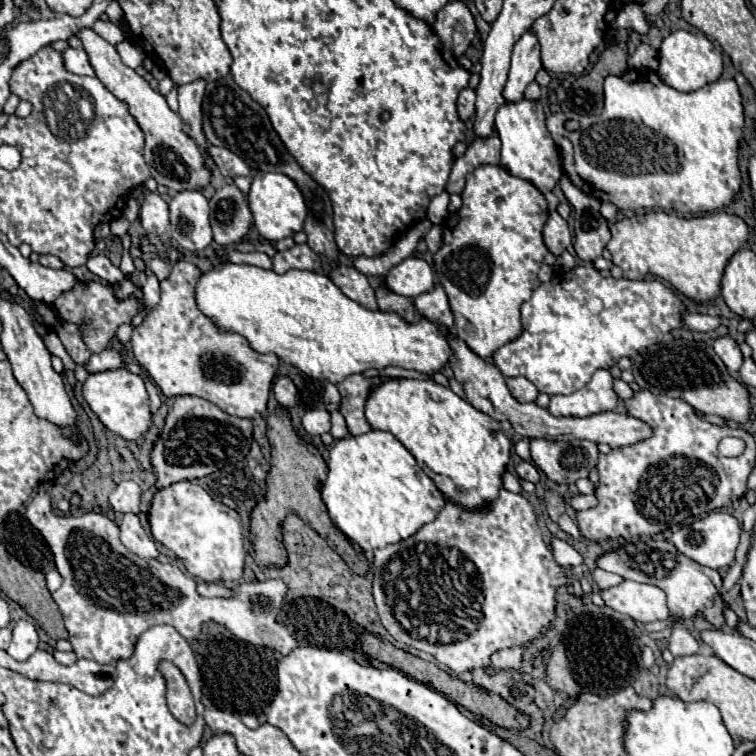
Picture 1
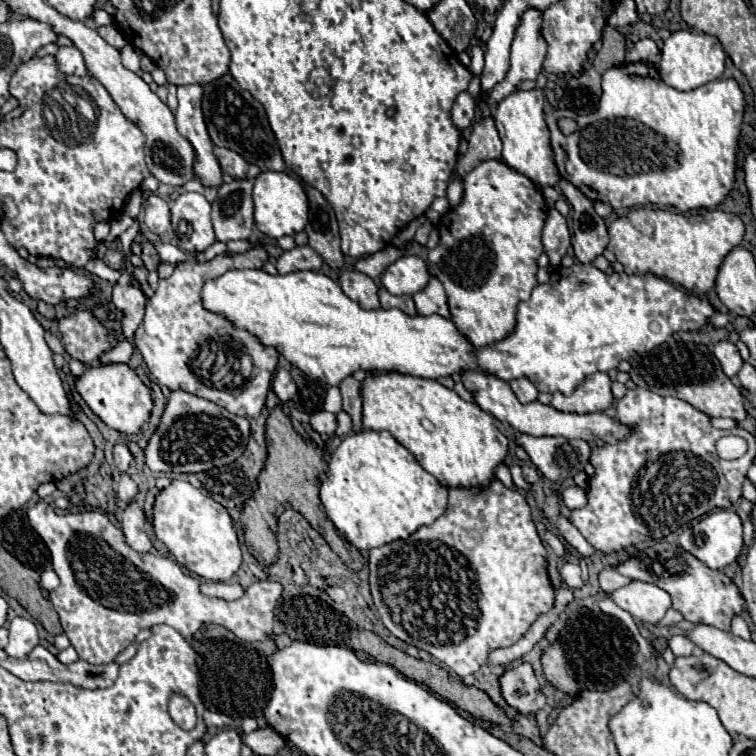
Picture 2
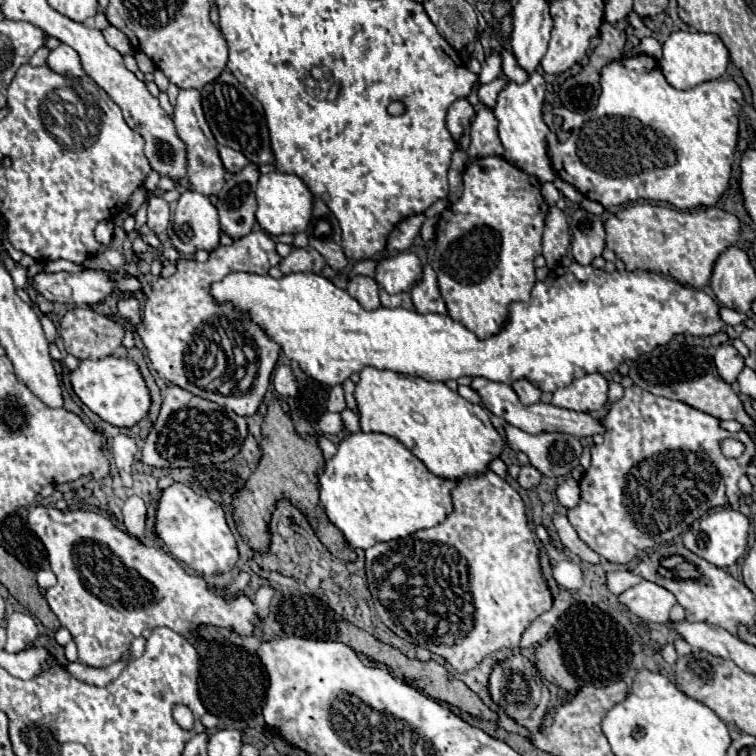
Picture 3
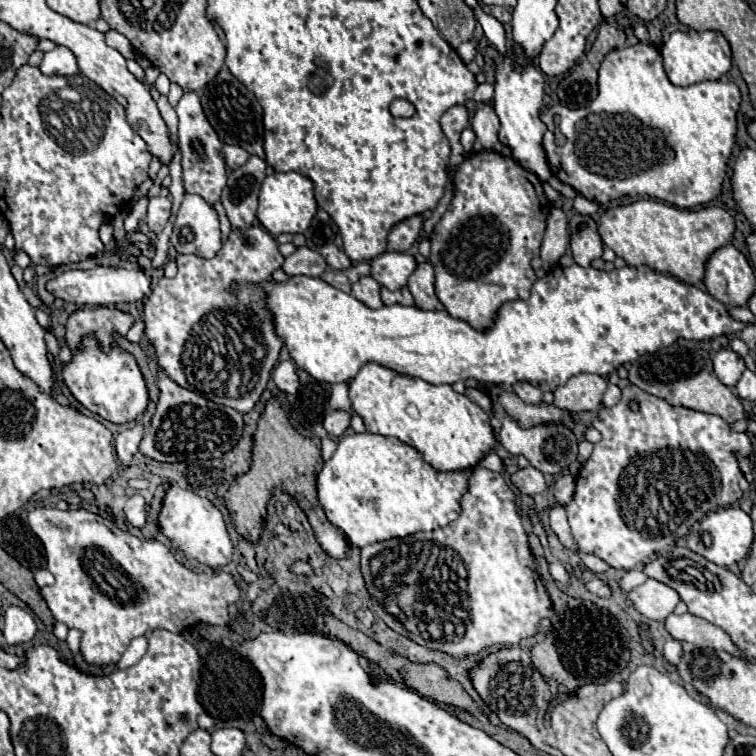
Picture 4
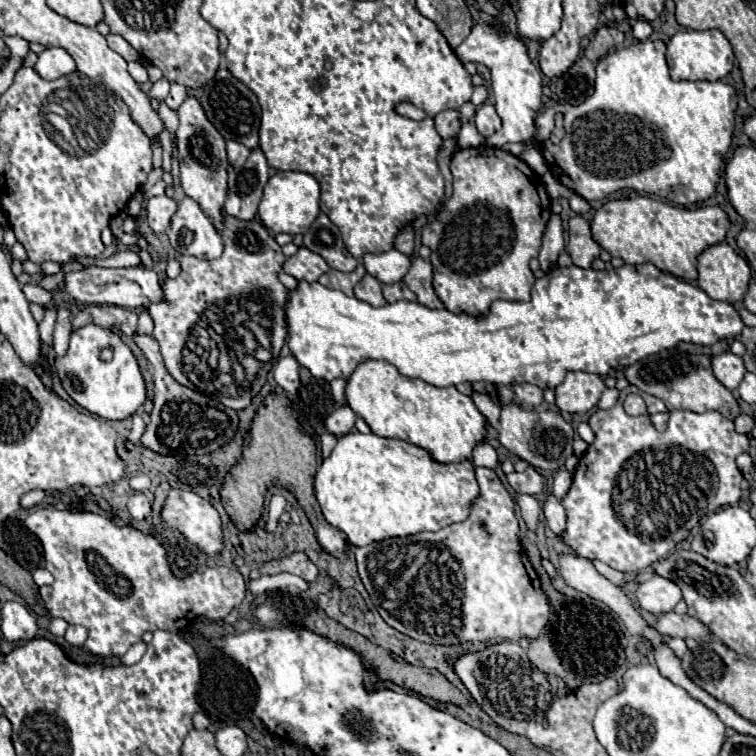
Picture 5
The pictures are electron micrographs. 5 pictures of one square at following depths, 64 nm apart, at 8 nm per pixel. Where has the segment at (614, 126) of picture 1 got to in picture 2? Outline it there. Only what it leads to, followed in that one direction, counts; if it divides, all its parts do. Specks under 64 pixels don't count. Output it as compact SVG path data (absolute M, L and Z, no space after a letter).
M622 64L618 68L610 68L604 72L602 76L602 98L600 98L600 108L594 114L588 116L574 116L574 120L578 122L578 130L570 136L564 136L562 132L556 130L556 126L550 124L550 132L552 138L556 138L560 144L566 146L568 152L568 160L564 168L558 168L560 176L566 178L568 182L572 182L580 192L584 192L590 200L600 200L610 204L614 210L618 208L638 208L638 206L646 206L646 204L656 204L656 206L672 206L678 212L688 212L688 210L698 210L698 208L716 208L718 204L724 202L724 198L728 196L728 192L734 188L736 182L736 146L738 146L738 136L740 136L740 126L742 126L742 116L744 116L744 96L740 86L736 84L736 80L728 78L720 78L714 82L708 82L700 88L694 88L690 92L678 92L670 86L666 86L658 74L658 70L654 66L648 64Z

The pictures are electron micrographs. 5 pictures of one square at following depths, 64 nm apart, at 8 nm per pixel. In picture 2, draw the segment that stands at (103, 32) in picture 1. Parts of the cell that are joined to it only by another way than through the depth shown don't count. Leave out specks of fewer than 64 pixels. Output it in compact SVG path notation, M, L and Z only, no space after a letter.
M114 22L108 24L108 26L98 26L96 32L98 32L98 34L100 34L108 44L112 44L112 46L118 48L118 50L122 50L122 48L128 44L124 32L122 32Z

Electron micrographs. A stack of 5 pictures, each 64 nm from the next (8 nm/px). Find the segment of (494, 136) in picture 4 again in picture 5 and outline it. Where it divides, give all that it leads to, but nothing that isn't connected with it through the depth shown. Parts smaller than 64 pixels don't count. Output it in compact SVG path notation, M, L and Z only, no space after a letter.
M484 102L476 108L476 116L474 116L474 124L478 128L478 132L488 138L492 136L502 124L500 124L500 116L496 114L494 110L494 104L492 102Z

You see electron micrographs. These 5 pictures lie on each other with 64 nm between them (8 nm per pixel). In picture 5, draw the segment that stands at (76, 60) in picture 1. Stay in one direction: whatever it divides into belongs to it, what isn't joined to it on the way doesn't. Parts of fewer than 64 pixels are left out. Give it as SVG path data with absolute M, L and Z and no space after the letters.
M48 48L40 54L34 68L44 80L56 80L60 76L72 74L76 70L76 64L64 48Z

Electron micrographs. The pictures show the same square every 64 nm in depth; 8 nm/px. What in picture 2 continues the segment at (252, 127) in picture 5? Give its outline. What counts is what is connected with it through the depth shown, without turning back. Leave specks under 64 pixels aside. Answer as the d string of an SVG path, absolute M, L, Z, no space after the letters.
M230 74L204 86L202 110L204 110L206 128L214 146L224 146L224 148L234 150L248 164L256 164L262 170L266 168L266 170L276 170L276 172L288 172L288 166L282 158L282 152L278 148L278 142L268 124L262 104L254 100L248 90L242 90Z

